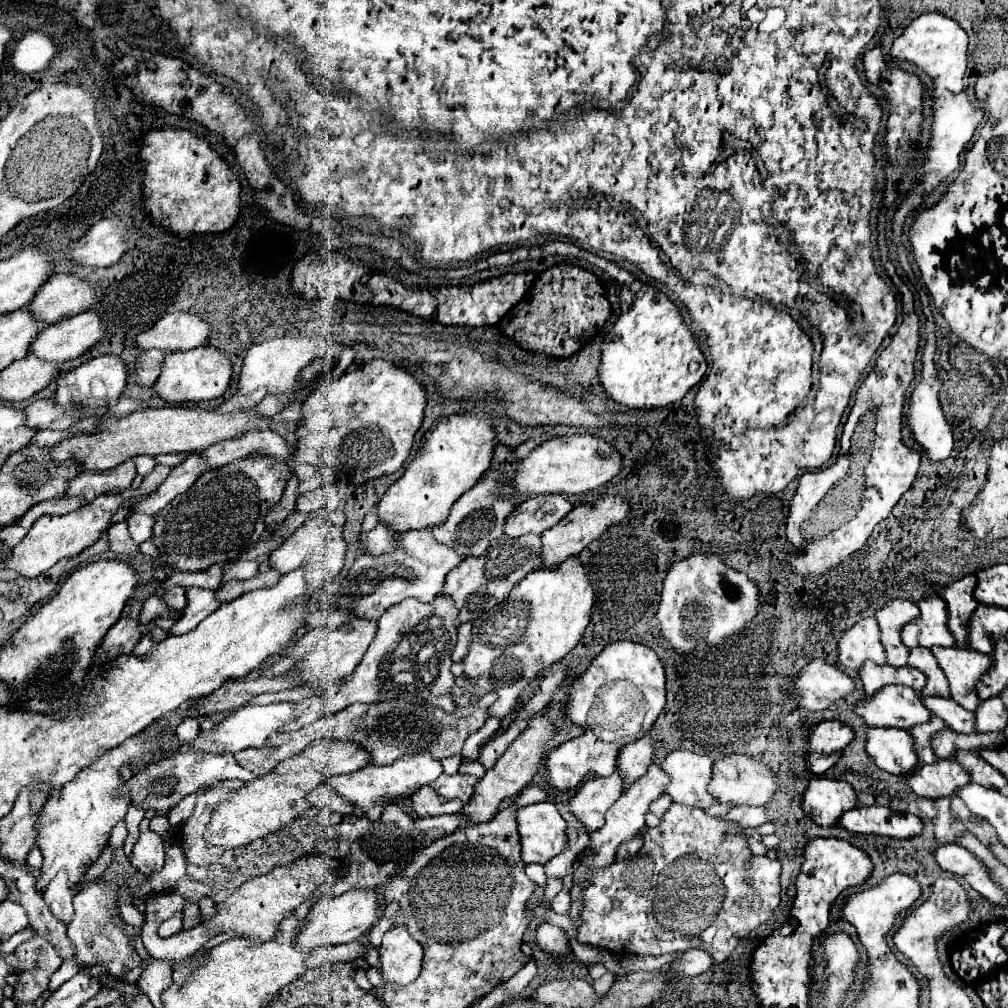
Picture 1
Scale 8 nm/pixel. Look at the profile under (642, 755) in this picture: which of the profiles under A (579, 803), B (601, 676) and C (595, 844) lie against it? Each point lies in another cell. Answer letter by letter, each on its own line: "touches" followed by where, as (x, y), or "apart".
A: touches (622, 779)
B: touches (624, 745)
C: touches (641, 776)

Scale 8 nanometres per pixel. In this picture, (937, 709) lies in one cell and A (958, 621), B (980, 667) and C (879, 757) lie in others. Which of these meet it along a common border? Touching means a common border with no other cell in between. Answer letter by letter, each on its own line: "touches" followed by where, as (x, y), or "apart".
A: apart
B: touches (960, 705)
C: apart

